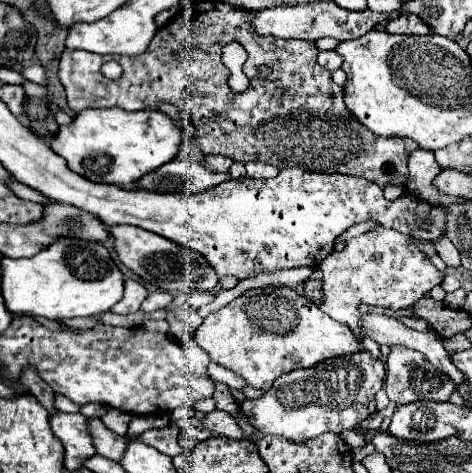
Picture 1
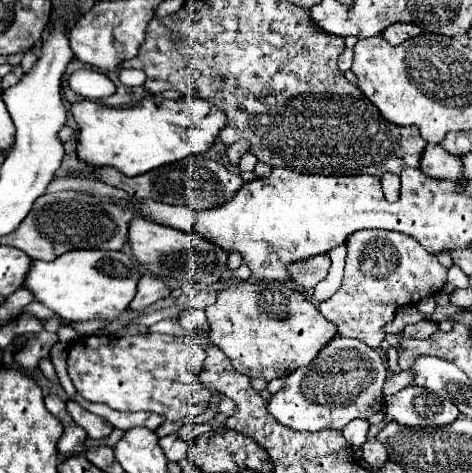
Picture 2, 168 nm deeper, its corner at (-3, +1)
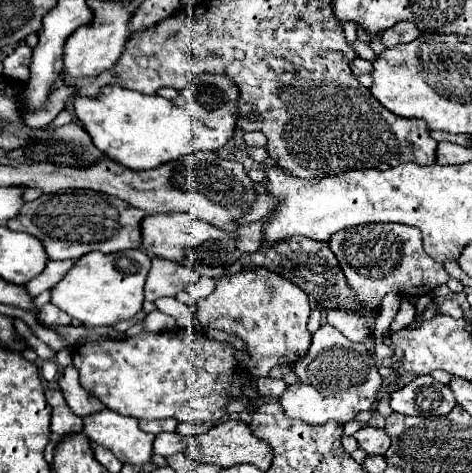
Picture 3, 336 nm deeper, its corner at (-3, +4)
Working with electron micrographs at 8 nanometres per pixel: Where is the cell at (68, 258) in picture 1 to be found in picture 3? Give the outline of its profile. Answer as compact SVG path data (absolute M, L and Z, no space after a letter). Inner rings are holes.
M128 249L104 255L92 251L82 255L74 267L52 287L52 303L66 311L74 321L90 327L112 325L122 319L132 319L144 301L144 281L146 269L150 269L150 259L140 249Z

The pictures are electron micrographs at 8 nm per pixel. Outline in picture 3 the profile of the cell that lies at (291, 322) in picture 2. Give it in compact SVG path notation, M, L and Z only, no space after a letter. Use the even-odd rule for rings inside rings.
M268 269L224 275L214 293L198 299L196 307L202 327L218 329L244 341L246 353L250 355L248 371L256 377L266 377L276 365L294 365L294 361L308 353L312 343L312 335L306 329L310 317L308 295L288 279L282 279Z

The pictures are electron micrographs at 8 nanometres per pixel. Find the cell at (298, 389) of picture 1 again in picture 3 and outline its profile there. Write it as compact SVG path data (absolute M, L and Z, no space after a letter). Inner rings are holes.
M324 323L312 335L308 355L294 363L294 373L298 375L298 381L286 387L278 403L284 407L284 415L290 415L290 419L300 419L314 425L322 425L328 421L352 421L360 411L372 409L382 387L382 375L372 351L364 343L346 339L328 323Z

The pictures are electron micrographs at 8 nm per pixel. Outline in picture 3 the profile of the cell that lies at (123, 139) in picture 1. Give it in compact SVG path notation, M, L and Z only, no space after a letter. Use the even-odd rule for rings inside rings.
M200 75L196 87L190 83L176 101L168 101L160 95L136 93L118 85L108 85L104 89L96 99L76 97L76 117L108 159L132 171L156 169L162 163L194 151L216 151L226 145L236 127L238 91L232 79L224 75ZM138 121L150 123L138 125Z

